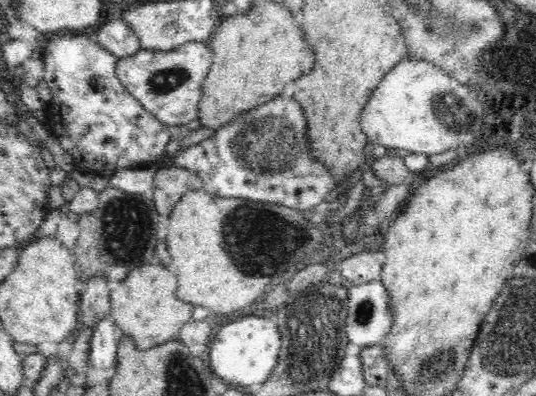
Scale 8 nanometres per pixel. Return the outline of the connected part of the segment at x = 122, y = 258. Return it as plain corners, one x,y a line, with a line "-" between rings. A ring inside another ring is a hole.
111,184
99,192
97,209
80,214
79,237
73,253
76,257
80,286
101,272
111,289
135,267
155,263
157,231
164,226
164,219
157,213
152,192
147,194
125,193

